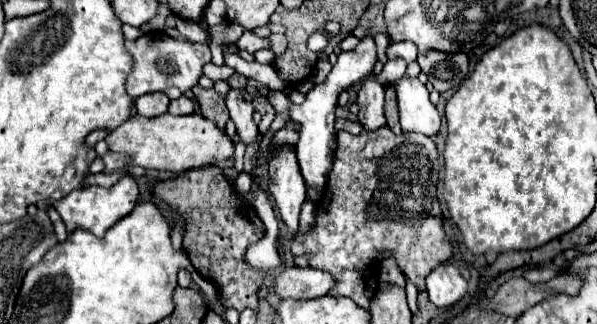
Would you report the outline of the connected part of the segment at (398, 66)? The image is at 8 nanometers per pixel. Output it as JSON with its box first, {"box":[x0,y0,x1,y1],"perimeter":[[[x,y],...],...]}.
{"box":[379,58,407,84],"perimeter":[[[395,58],[392,60],[388,60],[388,62],[384,65],[382,71],[379,73],[379,82],[381,84],[392,83],[397,80],[397,78],[401,78],[403,74],[405,74],[407,69],[407,63],[403,62],[402,58]]]}

